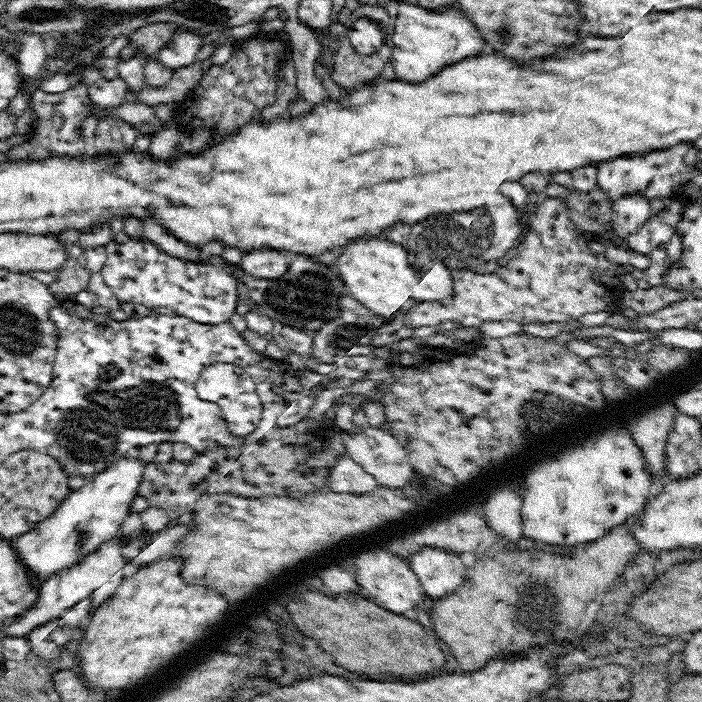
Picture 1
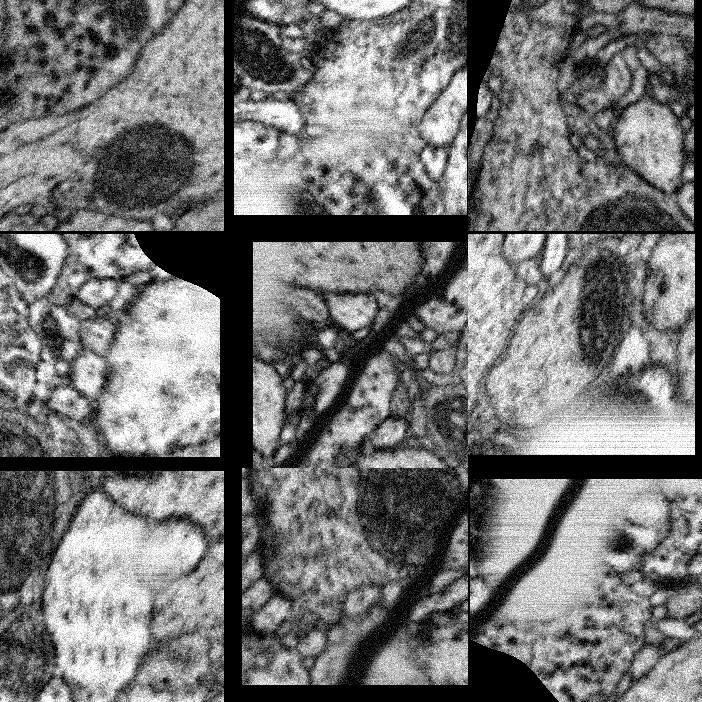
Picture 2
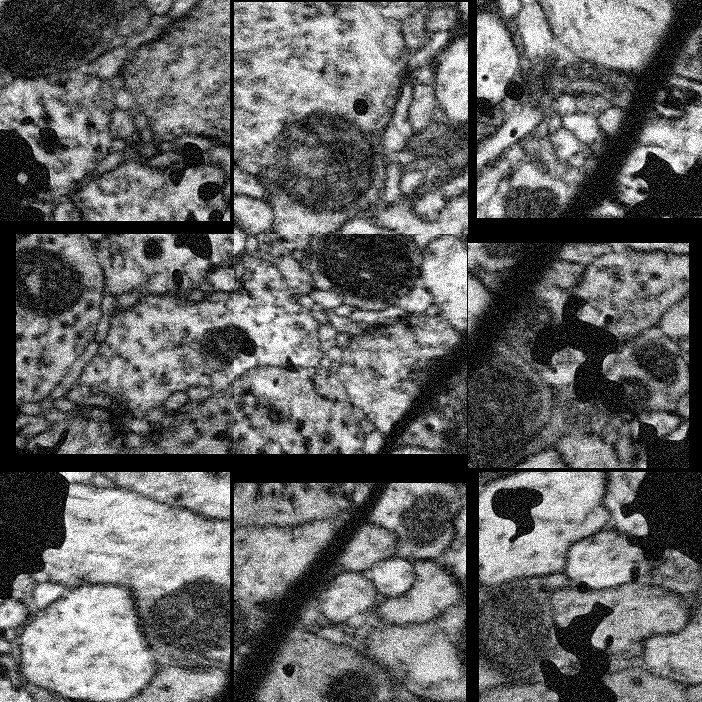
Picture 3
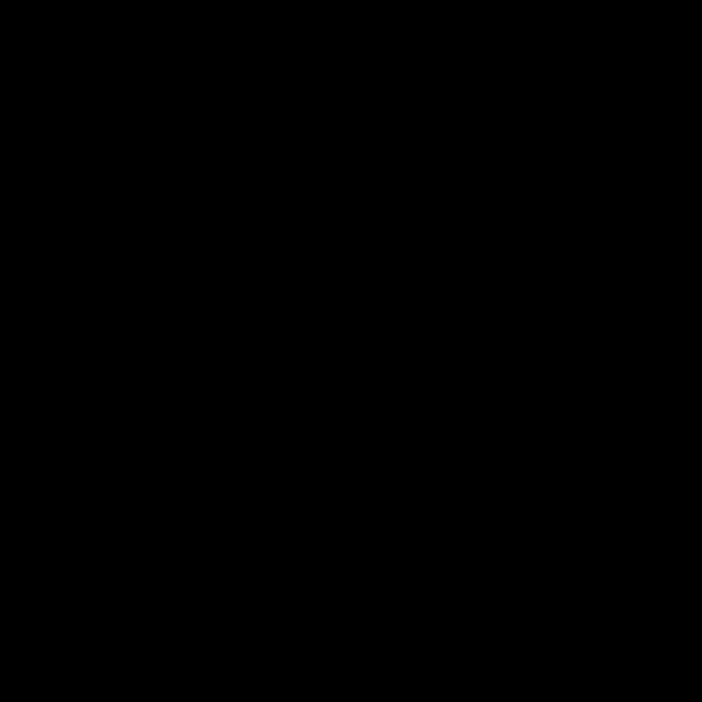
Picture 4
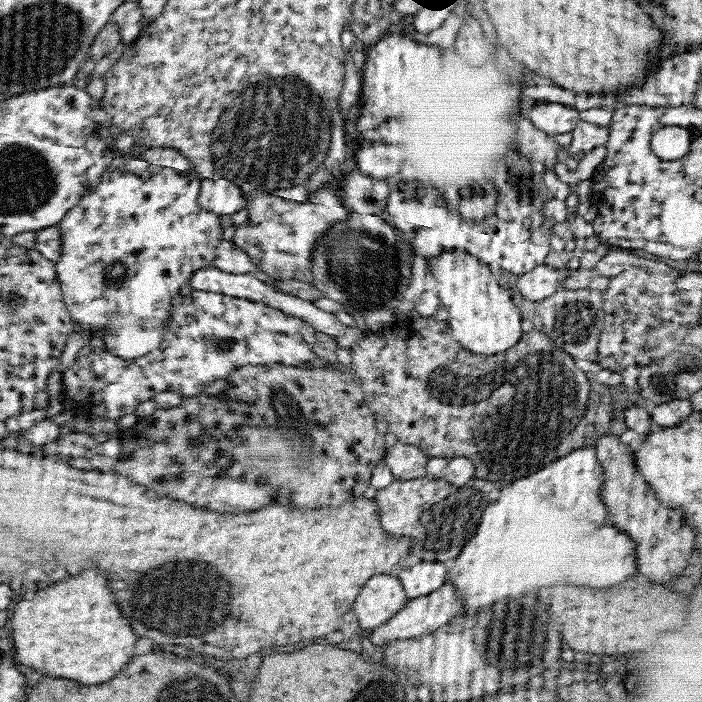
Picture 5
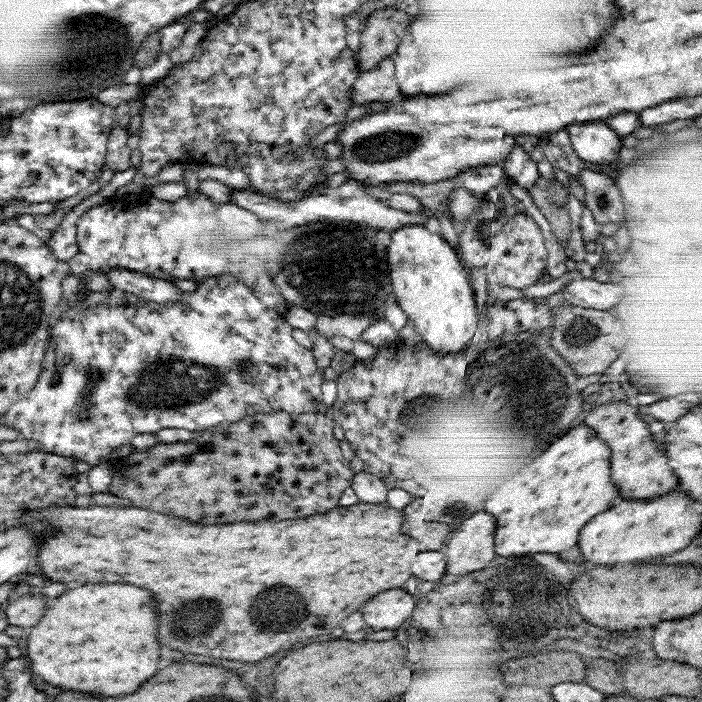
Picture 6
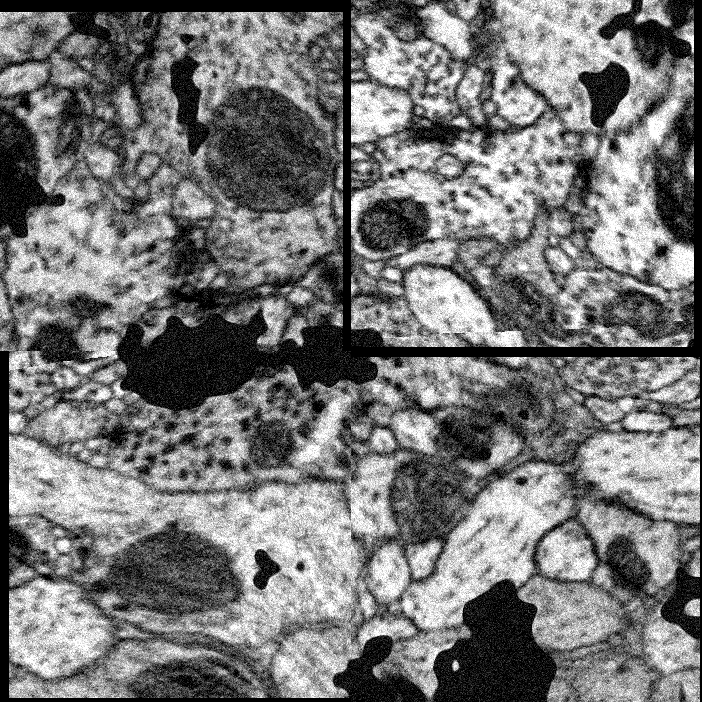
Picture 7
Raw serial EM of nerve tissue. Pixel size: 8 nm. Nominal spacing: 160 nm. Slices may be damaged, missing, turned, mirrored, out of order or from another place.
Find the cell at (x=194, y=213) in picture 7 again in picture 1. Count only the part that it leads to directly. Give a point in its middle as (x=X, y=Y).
(x=259, y=264)

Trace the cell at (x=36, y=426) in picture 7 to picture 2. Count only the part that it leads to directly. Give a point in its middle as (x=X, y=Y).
(x=688, y=600)

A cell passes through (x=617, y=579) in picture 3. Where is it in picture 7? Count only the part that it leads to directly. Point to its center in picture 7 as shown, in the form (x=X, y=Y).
(x=564, y=551)

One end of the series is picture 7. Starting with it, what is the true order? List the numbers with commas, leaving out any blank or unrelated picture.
7, 2, 5, 3, 6, 1

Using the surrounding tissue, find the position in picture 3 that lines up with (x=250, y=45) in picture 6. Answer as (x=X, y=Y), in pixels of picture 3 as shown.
(x=274, y=28)

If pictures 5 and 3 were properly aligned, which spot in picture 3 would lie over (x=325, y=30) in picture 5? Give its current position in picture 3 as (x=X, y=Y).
(x=385, y=52)

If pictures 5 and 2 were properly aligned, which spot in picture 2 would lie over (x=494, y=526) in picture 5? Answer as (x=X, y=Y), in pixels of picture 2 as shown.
(x=70, y=617)

